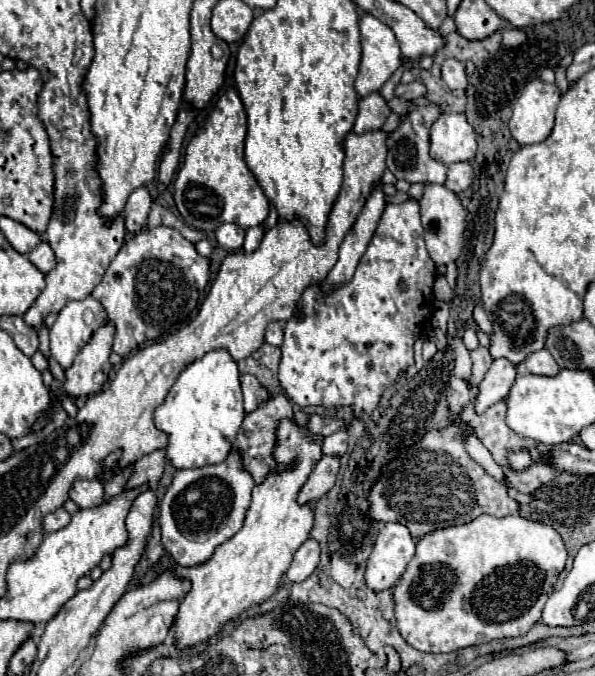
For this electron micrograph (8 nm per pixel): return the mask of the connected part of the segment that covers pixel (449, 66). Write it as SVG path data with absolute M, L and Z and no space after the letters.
M446 60L442 66L442 80L448 84L450 90L466 90L468 78L464 64L458 60Z

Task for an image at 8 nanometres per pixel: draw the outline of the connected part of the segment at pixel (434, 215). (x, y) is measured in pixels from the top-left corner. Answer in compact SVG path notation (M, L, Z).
M428 184L420 200L420 214L422 214L426 248L434 264L444 266L448 262L456 262L460 256L460 250L464 248L464 230L466 230L466 212L458 196L442 184Z

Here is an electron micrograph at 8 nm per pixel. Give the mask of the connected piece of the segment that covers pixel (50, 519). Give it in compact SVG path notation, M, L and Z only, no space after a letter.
M60 508L58 512L52 512L44 518L44 532L56 532L58 528L64 528L70 522L70 514Z

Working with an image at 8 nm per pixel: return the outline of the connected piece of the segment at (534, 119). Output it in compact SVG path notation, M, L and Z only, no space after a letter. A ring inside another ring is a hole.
M534 80L520 91L512 107L509 130L512 138L520 144L544 142L554 128L554 114L560 100L556 84Z

